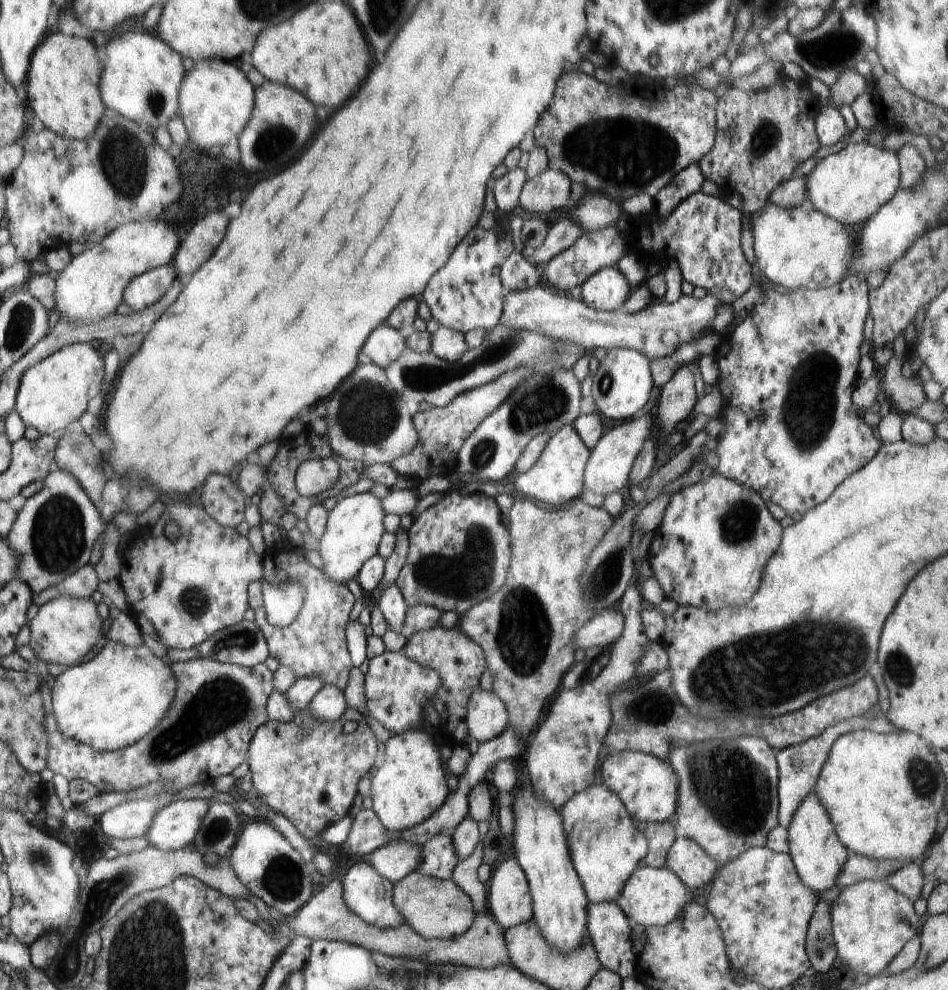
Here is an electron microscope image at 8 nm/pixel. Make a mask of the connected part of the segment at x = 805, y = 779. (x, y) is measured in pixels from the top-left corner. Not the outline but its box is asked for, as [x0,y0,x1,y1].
[776,716,866,828]

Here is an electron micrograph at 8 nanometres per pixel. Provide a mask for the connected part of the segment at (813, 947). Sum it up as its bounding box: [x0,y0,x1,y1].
[805,900,838,972]

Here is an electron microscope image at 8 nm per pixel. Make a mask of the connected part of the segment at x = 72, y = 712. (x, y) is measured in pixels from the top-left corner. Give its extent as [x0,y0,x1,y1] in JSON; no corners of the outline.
[52,639,176,751]

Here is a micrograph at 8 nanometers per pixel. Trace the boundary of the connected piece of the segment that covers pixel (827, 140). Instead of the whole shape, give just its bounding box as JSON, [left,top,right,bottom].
[815,105,848,146]

